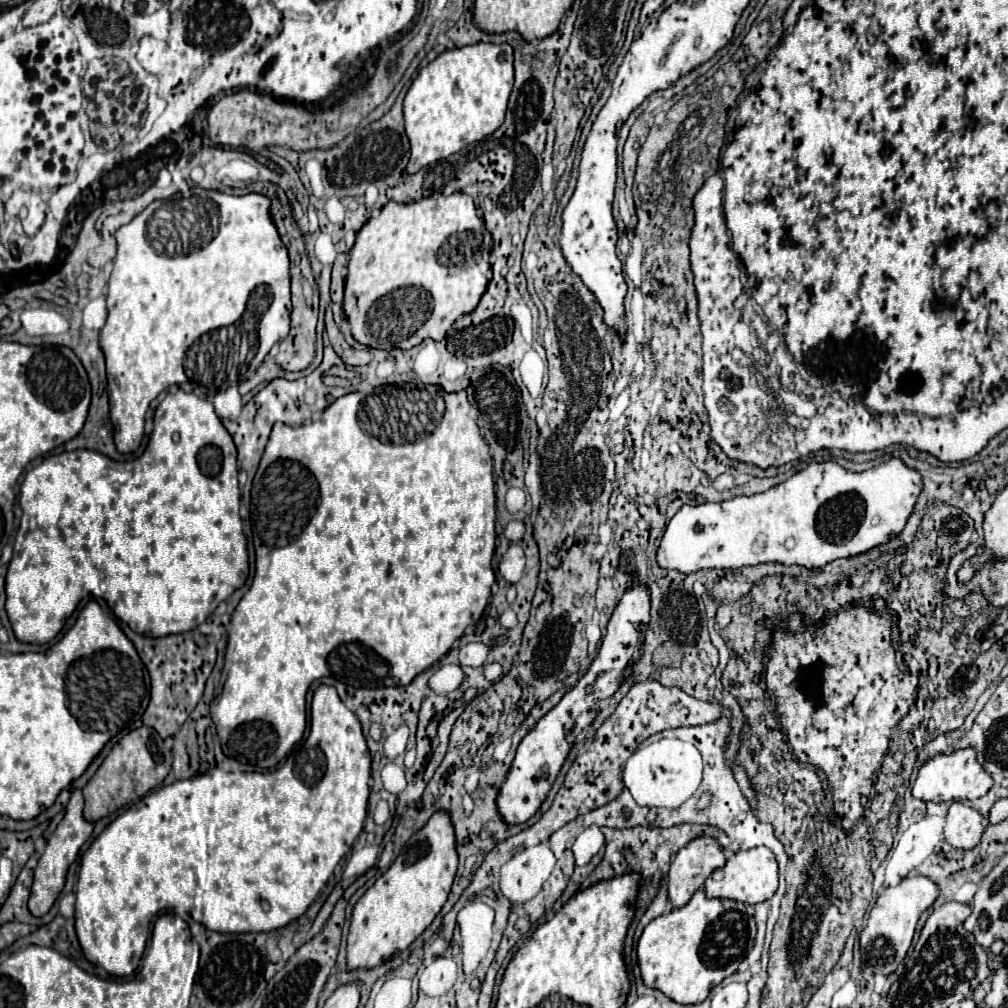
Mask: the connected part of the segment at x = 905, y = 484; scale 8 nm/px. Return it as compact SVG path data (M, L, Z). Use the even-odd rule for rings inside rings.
M889 459L873 469L867 469L867 471L861 471L861 473L851 473L851 471L845 471L841 465L837 465L835 461L825 461L825 463L811 463L807 469L795 473L793 477L789 477L787 481L771 487L769 491L765 493L757 493L757 495L739 495L739 497L733 497L729 501L721 501L721 503L701 503L701 505L683 505L673 517L671 517L671 523L667 523L667 533L663 533L663 539L661 539L661 545L659 545L659 551L657 551L657 563L659 567L663 569L675 569L679 573L695 573L695 571L701 571L701 569L739 569L739 567L745 567L745 565L759 565L759 563L785 563L785 565L801 565L801 567L807 567L807 569L815 569L815 567L823 567L827 565L829 561L833 559L839 559L839 557L853 557L853 555L859 555L859 553L865 553L881 543L887 543L889 539L893 539L893 535L899 535L901 529L905 527L909 515L913 513L913 505L917 501L921 493L921 475L915 471L915 469L909 469L901 459Z

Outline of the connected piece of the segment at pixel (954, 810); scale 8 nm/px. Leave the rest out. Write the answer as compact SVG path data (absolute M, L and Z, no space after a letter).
M953 801L947 811L945 841L955 849L973 849L985 831L981 819L981 813L973 807L963 805L961 801Z

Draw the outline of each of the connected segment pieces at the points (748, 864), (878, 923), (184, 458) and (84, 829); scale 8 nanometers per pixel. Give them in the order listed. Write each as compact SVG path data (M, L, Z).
M753 847L749 851L733 853L721 869L715 869L705 881L707 897L721 897L741 901L745 905L757 905L773 897L777 891L777 861L767 847Z
M905 877L899 885L887 887L869 913L867 927L861 933L861 959L863 969L879 975L891 975L899 963L905 959L911 947L913 933L921 913L933 905L939 897L939 887L929 877Z
M177 391L177 393L167 393L163 401L155 409L155 429L149 437L149 443L143 451L143 455L135 461L113 461L103 453L89 451L89 449L77 449L77 451L65 451L59 455L51 455L43 459L35 469L27 471L23 483L21 483L21 497L19 505L23 509L21 525L15 537L13 545L13 559L9 563L9 583L5 581L7 589L7 615L13 627L13 633L19 641L25 643L47 643L57 637L61 631L61 621L71 617L75 607L79 605L81 599L95 599L101 597L109 603L111 611L127 623L135 633L141 633L145 637L165 637L165 635L175 635L175 633L185 633L189 629L199 627L211 613L213 609L225 601L235 589L243 587L247 573L249 573L249 563L247 563L247 539L243 535L243 525L241 525L240 509L241 490L238 481L237 449L223 427L221 419L217 417L213 405L207 399L199 399L193 393Z
M73 789L71 799L69 799L69 803L65 807L65 817L57 825L55 833L47 839L45 851L39 857L39 863L35 867L35 879L33 879L33 887L31 887L31 899L29 899L29 911L33 915L41 917L51 909L53 901L57 899L59 891L65 885L65 875L67 875L69 865L77 859L77 853L79 853L81 845L91 837L91 833L93 833L93 825L83 819L83 795L81 795L81 789Z

